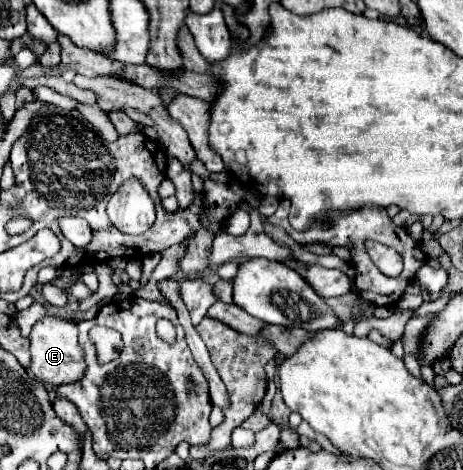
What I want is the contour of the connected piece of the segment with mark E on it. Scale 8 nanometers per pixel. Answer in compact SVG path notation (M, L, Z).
M45 315L41 321L37 321L29 335L31 341L31 367L29 373L39 379L45 385L59 387L71 381L77 381L83 377L85 361L83 361L83 349L77 341L77 325L53 315Z

